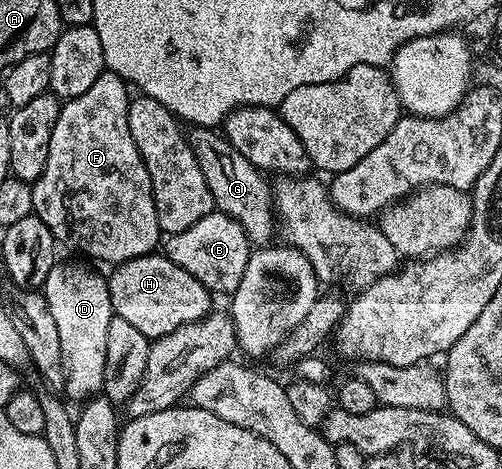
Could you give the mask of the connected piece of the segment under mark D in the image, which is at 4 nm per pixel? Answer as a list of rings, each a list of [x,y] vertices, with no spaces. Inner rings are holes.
[[[57,261],[51,273],[47,273],[43,294],[59,328],[65,374],[64,398],[84,401],[102,394],[104,367],[107,365],[107,329],[114,317],[108,278],[89,267]]]

